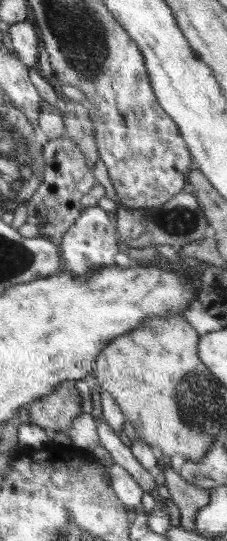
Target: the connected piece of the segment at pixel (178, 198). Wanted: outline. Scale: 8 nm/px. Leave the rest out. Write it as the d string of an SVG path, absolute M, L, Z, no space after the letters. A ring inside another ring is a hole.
M98 160L97 165L94 165L92 172L95 179L105 186L105 196L111 198L118 206L115 214L116 221L118 221L118 234L121 234L122 242L128 247L142 248L155 244L168 244L168 246L177 249L206 237L206 228L209 226L208 219L194 194L182 190L162 206L125 208L117 200L112 180L101 160Z

